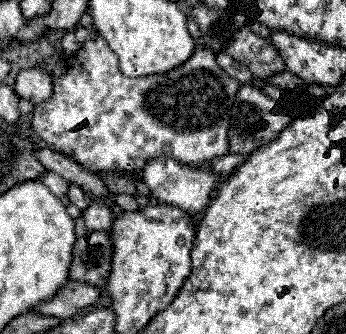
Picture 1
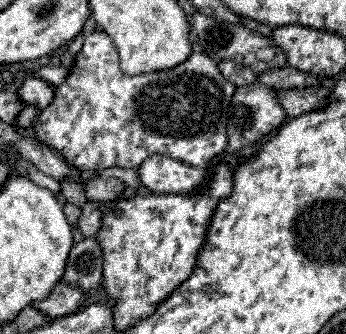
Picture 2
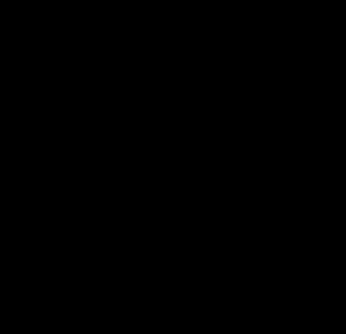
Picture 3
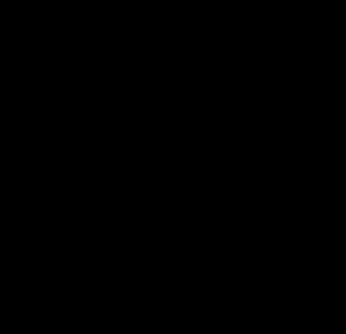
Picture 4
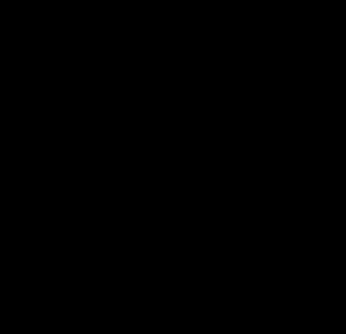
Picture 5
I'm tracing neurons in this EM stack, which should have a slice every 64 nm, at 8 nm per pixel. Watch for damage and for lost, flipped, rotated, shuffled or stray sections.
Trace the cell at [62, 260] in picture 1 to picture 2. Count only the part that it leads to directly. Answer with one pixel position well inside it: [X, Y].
[18, 246]

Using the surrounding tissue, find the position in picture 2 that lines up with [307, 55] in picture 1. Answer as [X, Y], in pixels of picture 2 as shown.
[311, 49]

